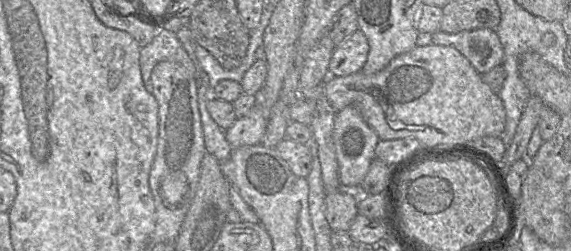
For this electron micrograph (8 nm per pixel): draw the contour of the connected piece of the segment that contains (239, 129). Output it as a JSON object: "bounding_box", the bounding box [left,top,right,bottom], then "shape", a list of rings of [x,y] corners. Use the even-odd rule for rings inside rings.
{"bounding_box":[225,98,269,148],"shape":[[[256,98],[256,105],[249,111],[249,113],[243,117],[237,118],[234,124],[225,131],[226,140],[231,145],[232,148],[258,145],[261,143],[261,140],[266,132],[266,128],[268,125],[268,119],[269,119],[269,111],[263,110],[263,108],[259,107],[257,105],[257,98]]]}

